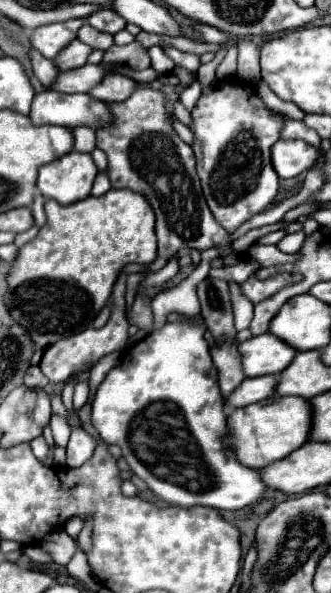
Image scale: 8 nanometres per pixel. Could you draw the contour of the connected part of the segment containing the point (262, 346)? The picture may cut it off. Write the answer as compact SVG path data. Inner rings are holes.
M263 333L259 337L251 337L239 343L239 353L243 357L243 373L245 377L259 377L269 373L281 373L281 369L289 367L297 349L285 345L279 337L271 333Z

